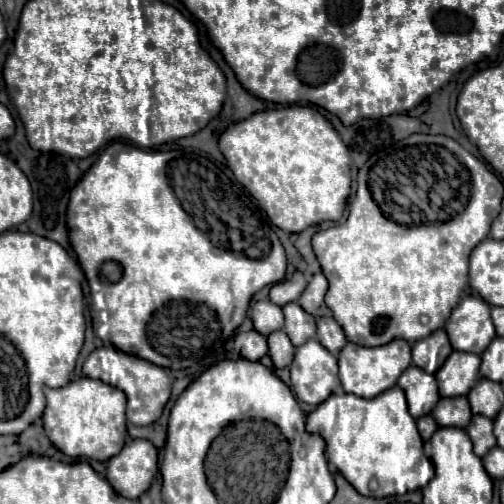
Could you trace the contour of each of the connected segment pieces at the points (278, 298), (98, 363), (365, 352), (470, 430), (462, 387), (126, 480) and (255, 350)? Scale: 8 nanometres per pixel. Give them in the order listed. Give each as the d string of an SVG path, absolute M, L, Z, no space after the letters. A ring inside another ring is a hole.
M297 270L289 280L277 282L277 284L271 288L269 298L271 298L273 304L285 306L285 304L289 304L289 302L295 302L295 300L301 296L301 292L305 290L305 286L307 286L305 276L303 276L303 272Z
M101 346L89 354L82 367L82 372L89 378L103 380L125 392L127 396L127 420L135 426L149 426L159 420L165 404L171 396L171 378L165 368L153 366L137 356L125 354L113 346Z
M393 340L385 346L365 348L353 342L347 342L339 352L339 378L345 392L351 392L361 398L373 398L387 388L393 388L401 372L411 364L411 346L405 340Z
M475 414L471 418L471 424L465 430L467 430L467 434L473 442L473 452L477 456L485 456L497 444L495 434L493 434L493 420L491 418Z
M453 350L445 360L445 366L441 366L441 370L435 374L441 396L467 396L479 380L479 364L479 354Z
M127 440L123 450L107 460L107 480L125 498L139 498L157 474L157 448L149 440Z
M257 330L239 332L235 336L235 350L247 360L261 360L267 354L267 340Z

